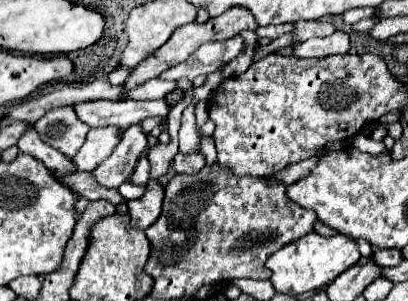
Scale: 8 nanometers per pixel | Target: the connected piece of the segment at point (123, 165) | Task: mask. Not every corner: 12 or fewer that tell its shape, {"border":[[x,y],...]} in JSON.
{"border":[[140,125],[124,131],[114,153],[96,167],[104,187],[132,175],[148,141]]}

